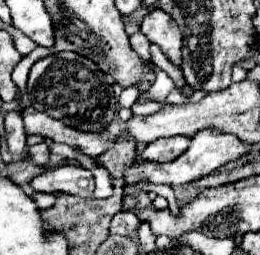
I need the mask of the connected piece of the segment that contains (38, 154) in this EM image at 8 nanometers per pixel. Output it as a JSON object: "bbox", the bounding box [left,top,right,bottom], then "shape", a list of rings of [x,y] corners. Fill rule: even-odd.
{"bbox":[28,144,50,166],"shape":[[[34,144],[34,146],[30,146],[28,148],[28,154],[30,154],[30,158],[32,158],[32,162],[34,164],[40,164],[40,166],[44,166],[46,162],[48,162],[48,158],[50,158],[50,148],[46,146],[46,144]]]}

